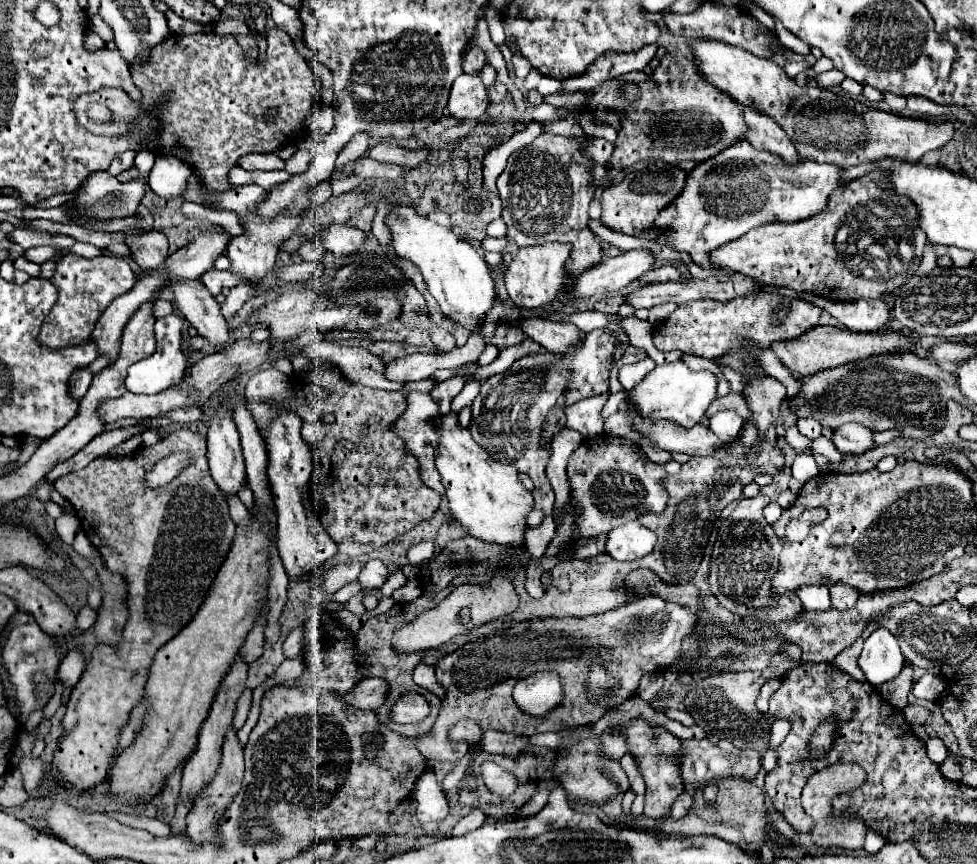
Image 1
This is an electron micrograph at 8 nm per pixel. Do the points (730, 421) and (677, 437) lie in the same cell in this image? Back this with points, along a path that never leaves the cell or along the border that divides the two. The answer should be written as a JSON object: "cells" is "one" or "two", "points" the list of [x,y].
{"cells":"two","points":[[706,422],[709,425],[709,428],[711,428],[711,430],[713,430],[713,432],[718,436],[718,441],[720,441],[721,444]]}

